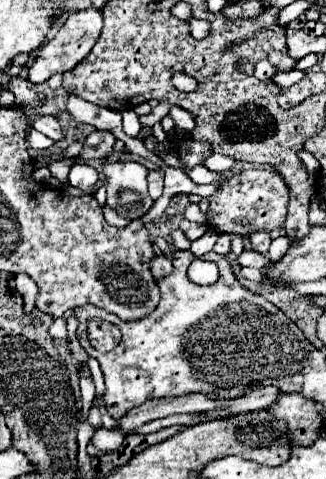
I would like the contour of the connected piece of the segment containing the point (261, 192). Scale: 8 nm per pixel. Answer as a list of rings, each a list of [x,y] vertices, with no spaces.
[[[255,168],[229,176],[217,186],[217,192],[209,196],[209,214],[207,224],[219,232],[235,232],[235,234],[251,234],[251,232],[271,232],[273,228],[281,228],[285,224],[289,204],[289,190],[281,174],[273,168]]]

